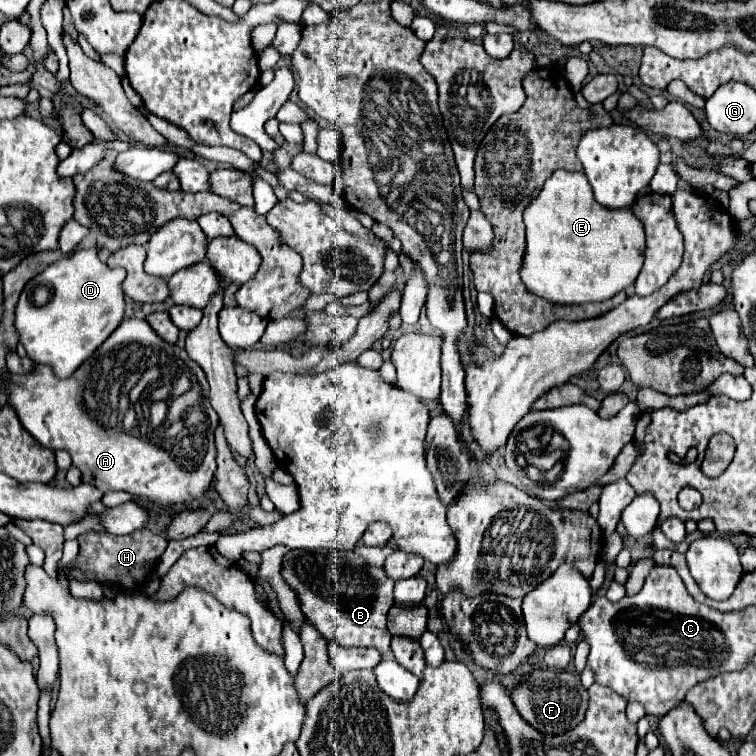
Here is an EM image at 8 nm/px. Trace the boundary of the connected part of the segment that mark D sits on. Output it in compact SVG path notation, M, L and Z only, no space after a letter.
M78 248L26 282L16 304L14 326L20 344L36 364L50 364L58 378L70 378L78 366L118 328L124 316L122 282L126 270L108 268L94 248Z

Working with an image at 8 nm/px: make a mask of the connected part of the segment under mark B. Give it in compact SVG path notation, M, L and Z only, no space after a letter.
M290 550L282 558L282 578L298 594L304 616L318 628L326 640L336 640L342 646L366 646L378 652L390 650L392 634L386 628L386 614L394 604L394 580L390 580L384 568L366 564L356 552L340 550Z

